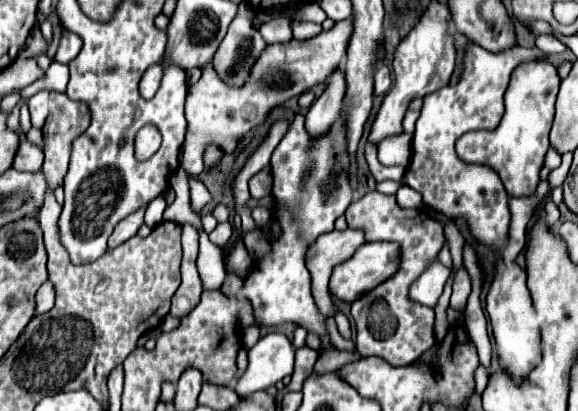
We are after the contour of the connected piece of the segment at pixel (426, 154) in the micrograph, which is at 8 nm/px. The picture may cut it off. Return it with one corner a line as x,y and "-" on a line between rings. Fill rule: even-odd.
469,45
463,59
463,75
457,85
447,85
423,97
423,107
415,123
413,135
413,159
407,167
403,183
381,181
377,191
395,195
399,185
409,185
421,193
423,203
451,219
465,217
471,233
477,241
495,247
503,253
509,231
509,205
507,191
499,175
487,165
465,163
455,153
455,141
467,131
495,129
503,117
503,93
509,85
513,69
531,59
542,58
543,53
534,48
513,47
500,53
491,53
477,45

